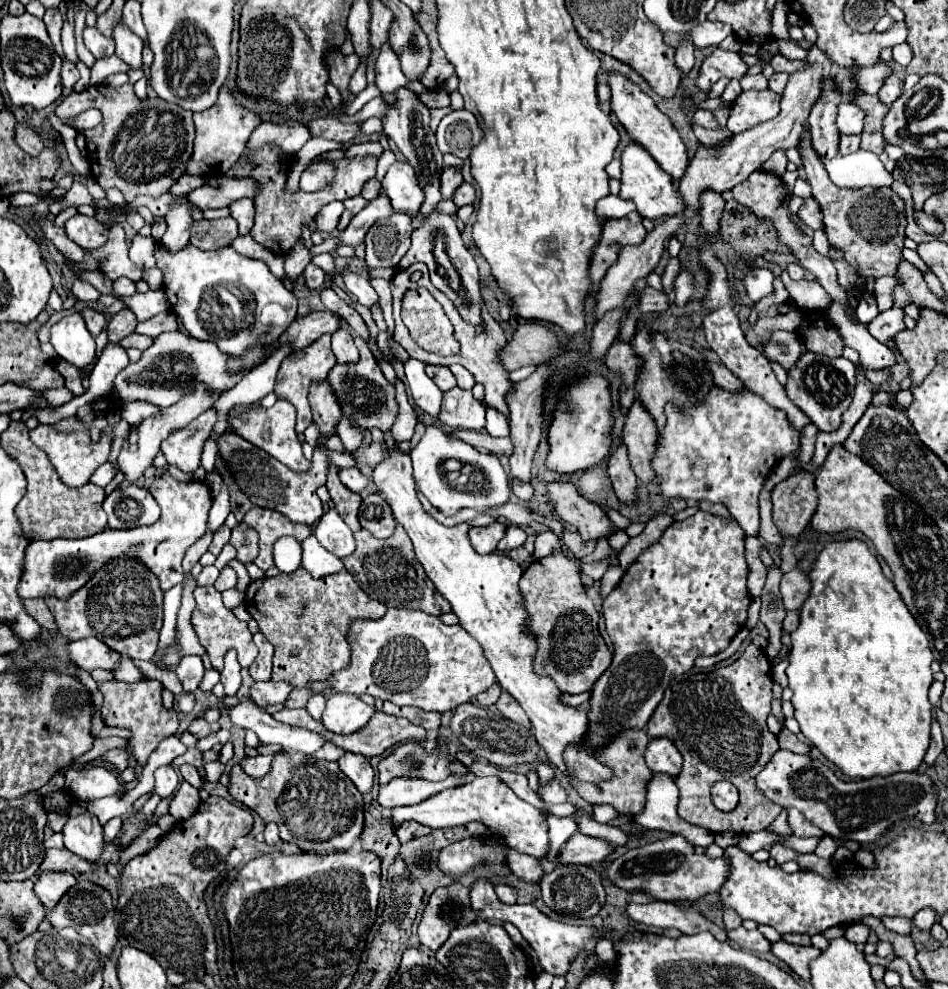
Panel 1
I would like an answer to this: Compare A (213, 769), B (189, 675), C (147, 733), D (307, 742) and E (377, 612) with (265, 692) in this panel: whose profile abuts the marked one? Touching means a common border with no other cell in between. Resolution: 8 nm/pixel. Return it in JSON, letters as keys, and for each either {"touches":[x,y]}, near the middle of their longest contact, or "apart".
{"A":"apart","B":"apart","C":"apart","D":{"touches":[254,705]},"E":{"touches":[284,682]}}

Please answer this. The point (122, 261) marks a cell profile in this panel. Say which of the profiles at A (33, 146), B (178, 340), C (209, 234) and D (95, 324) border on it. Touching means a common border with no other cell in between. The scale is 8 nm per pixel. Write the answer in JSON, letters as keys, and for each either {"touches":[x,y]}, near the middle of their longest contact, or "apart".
{"A":"apart","B":"apart","C":"apart","D":"apart"}

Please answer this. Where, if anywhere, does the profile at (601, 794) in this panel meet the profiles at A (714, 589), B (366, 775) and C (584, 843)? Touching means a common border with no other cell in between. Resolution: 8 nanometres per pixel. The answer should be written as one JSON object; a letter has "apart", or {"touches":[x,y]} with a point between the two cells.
{"A":{"touches":[604,761]},"B":"apart","C":"apart"}

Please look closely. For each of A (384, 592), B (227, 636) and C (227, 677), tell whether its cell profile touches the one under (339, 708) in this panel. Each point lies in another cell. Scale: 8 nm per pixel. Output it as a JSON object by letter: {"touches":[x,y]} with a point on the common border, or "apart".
{"A":"apart","B":"apart","C":"apart"}

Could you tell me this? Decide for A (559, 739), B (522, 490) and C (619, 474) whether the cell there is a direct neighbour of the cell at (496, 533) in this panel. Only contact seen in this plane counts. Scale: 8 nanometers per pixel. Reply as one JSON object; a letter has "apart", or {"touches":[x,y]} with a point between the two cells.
{"A":{"touches":[474,548]},"B":"apart","C":"apart"}

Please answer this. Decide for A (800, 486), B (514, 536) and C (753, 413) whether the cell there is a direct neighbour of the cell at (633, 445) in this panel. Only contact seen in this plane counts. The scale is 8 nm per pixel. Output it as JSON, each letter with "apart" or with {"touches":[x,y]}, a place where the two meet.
{"A":"apart","B":"apart","C":{"touches":[652,455]}}

